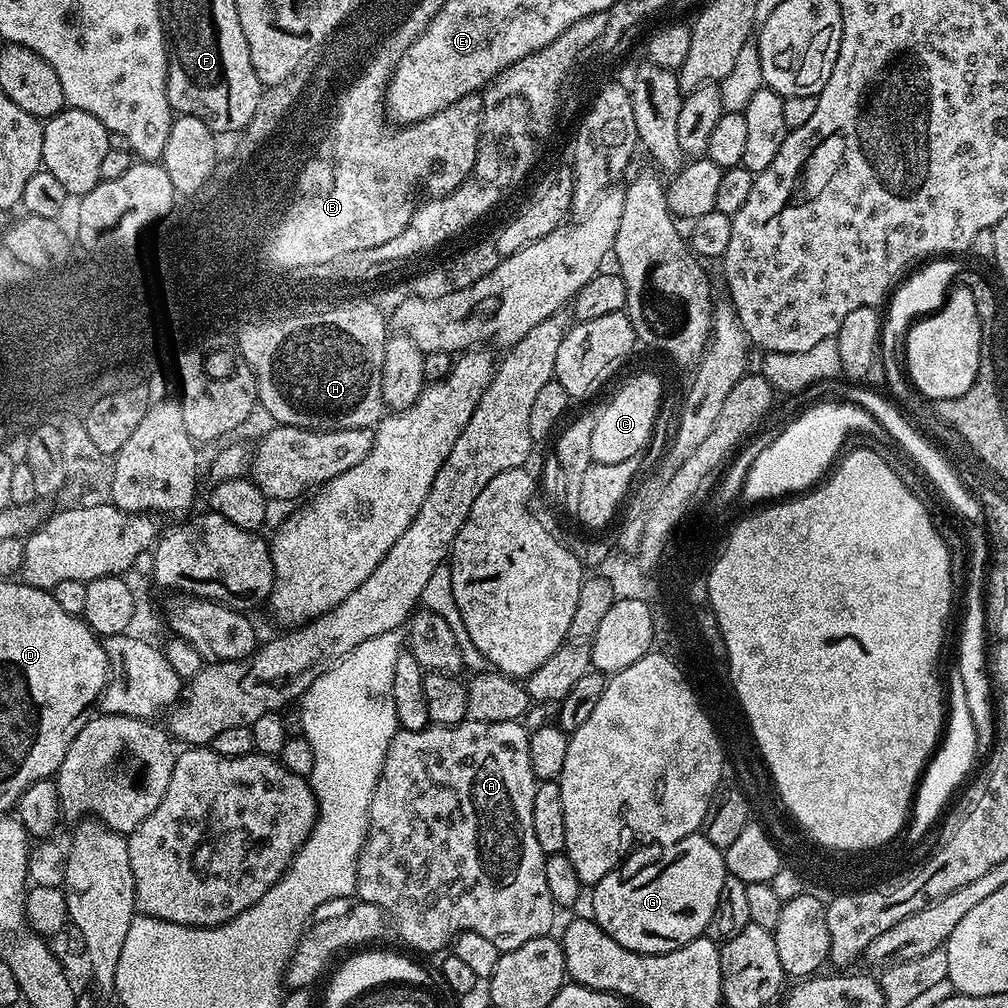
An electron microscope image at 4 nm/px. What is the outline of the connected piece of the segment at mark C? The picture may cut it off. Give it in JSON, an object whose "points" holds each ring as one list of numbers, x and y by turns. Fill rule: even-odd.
{"points":[[652,372,632,376,612,396,612,401,598,412,594,434,590,437,590,454,598,462,626,462,626,458,639,455,653,438,656,418,662,412,660,395,664,388]]}

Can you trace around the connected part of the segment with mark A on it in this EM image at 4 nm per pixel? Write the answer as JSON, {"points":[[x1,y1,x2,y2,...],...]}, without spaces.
{"points":[[465,719,460,724,429,723,422,730,400,728,394,734,386,750,384,765,370,802,368,811,368,833,356,859,355,895,383,910,385,917,396,923,400,936,412,948,420,952,440,952,451,945,460,932,482,934,489,942,498,946,500,953,518,950,530,942,530,938,547,936,553,931,552,923,556,920,558,909,550,898,550,889,546,886,545,854,534,838,534,790,538,783,534,770,530,766,530,732,520,720,502,722,478,722]]}

